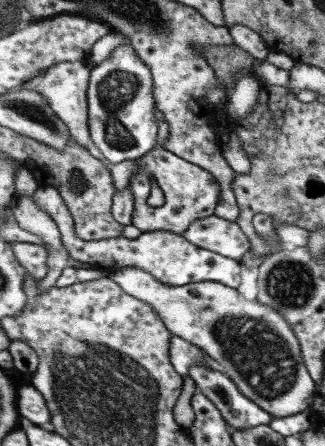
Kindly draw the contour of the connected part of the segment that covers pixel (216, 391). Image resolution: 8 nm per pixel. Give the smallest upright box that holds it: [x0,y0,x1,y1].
[188,365,273,430]

